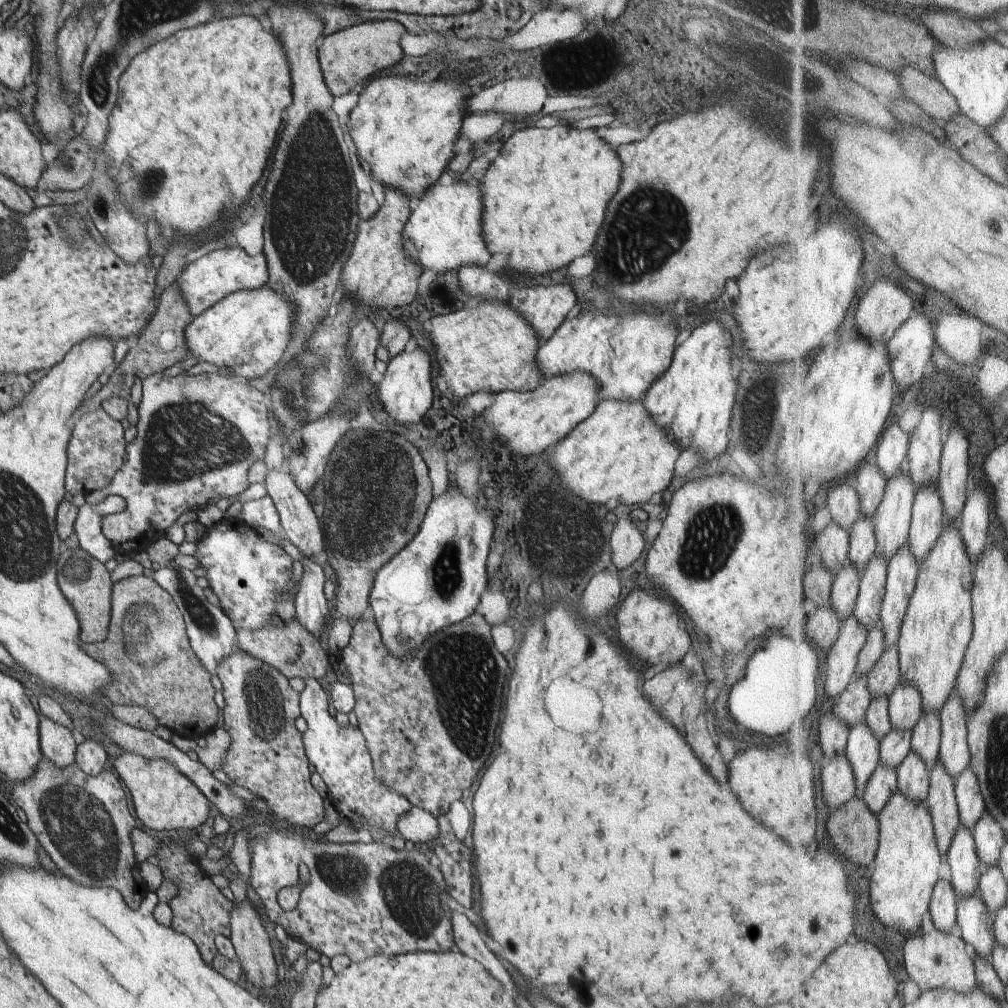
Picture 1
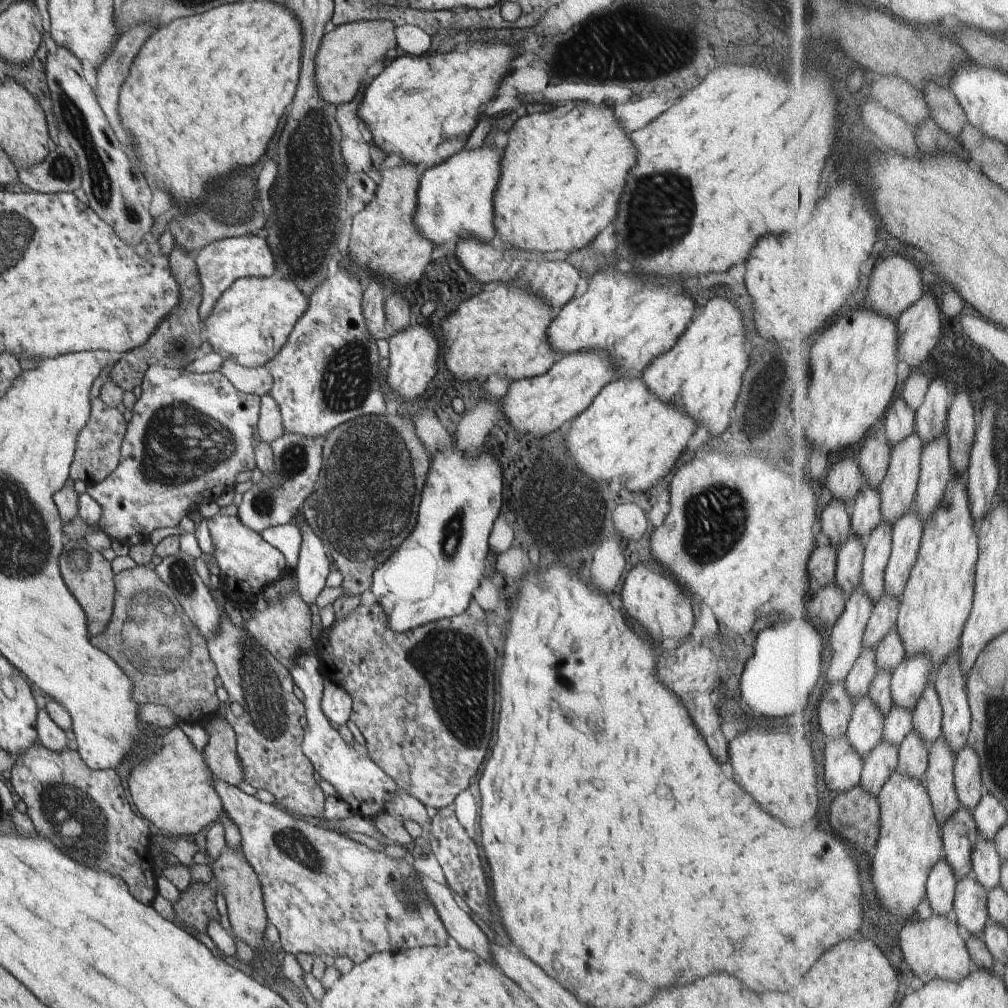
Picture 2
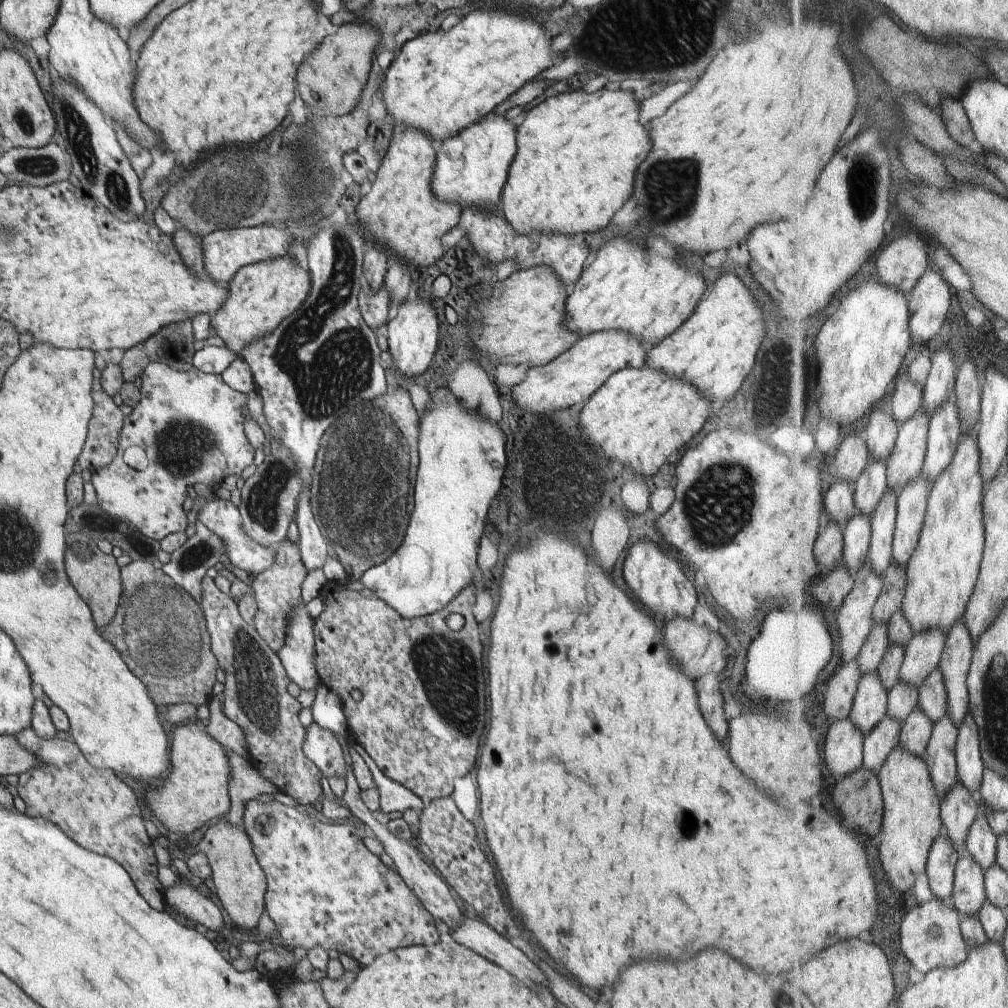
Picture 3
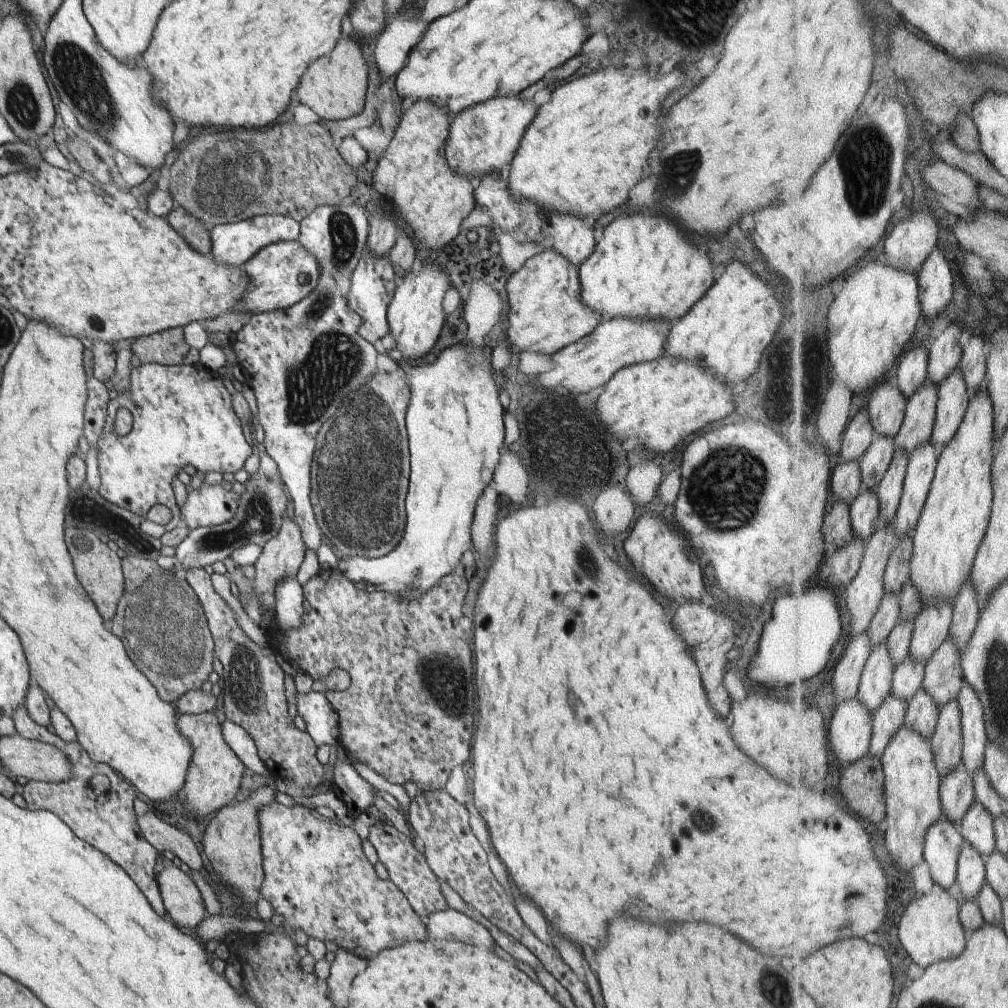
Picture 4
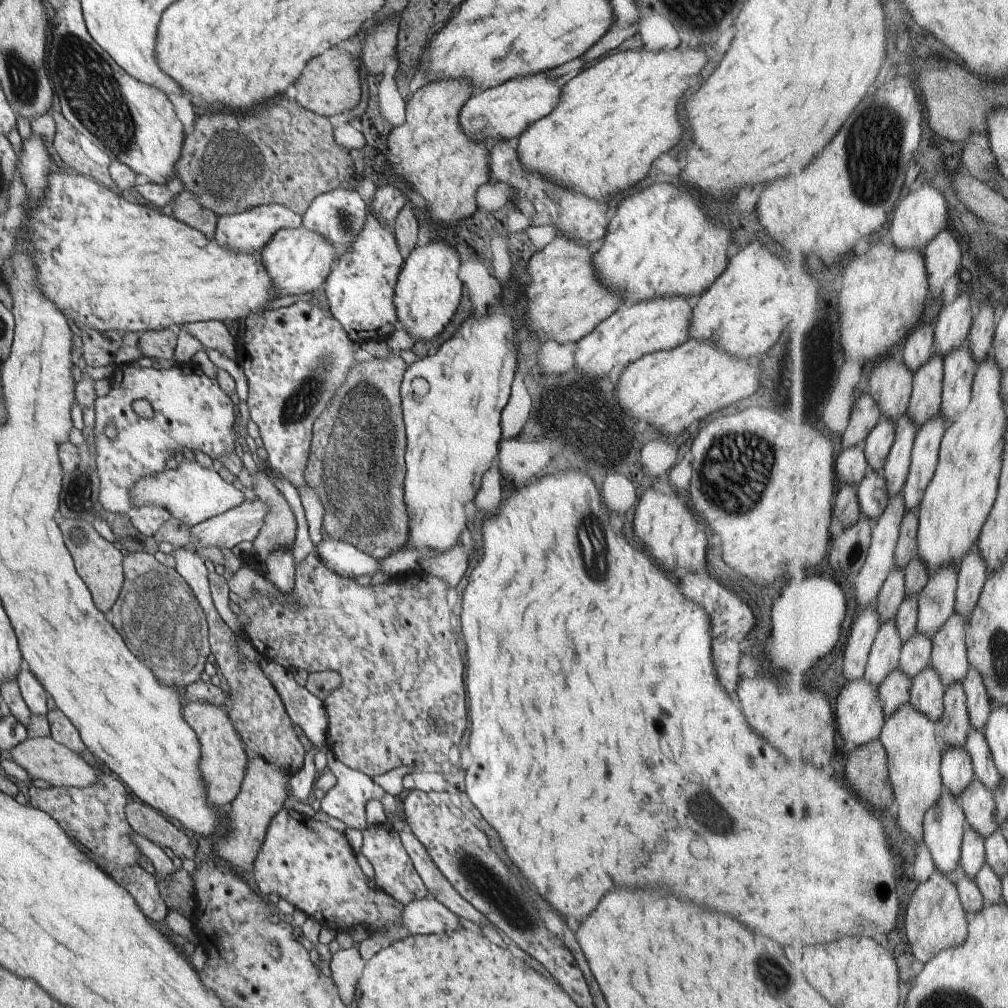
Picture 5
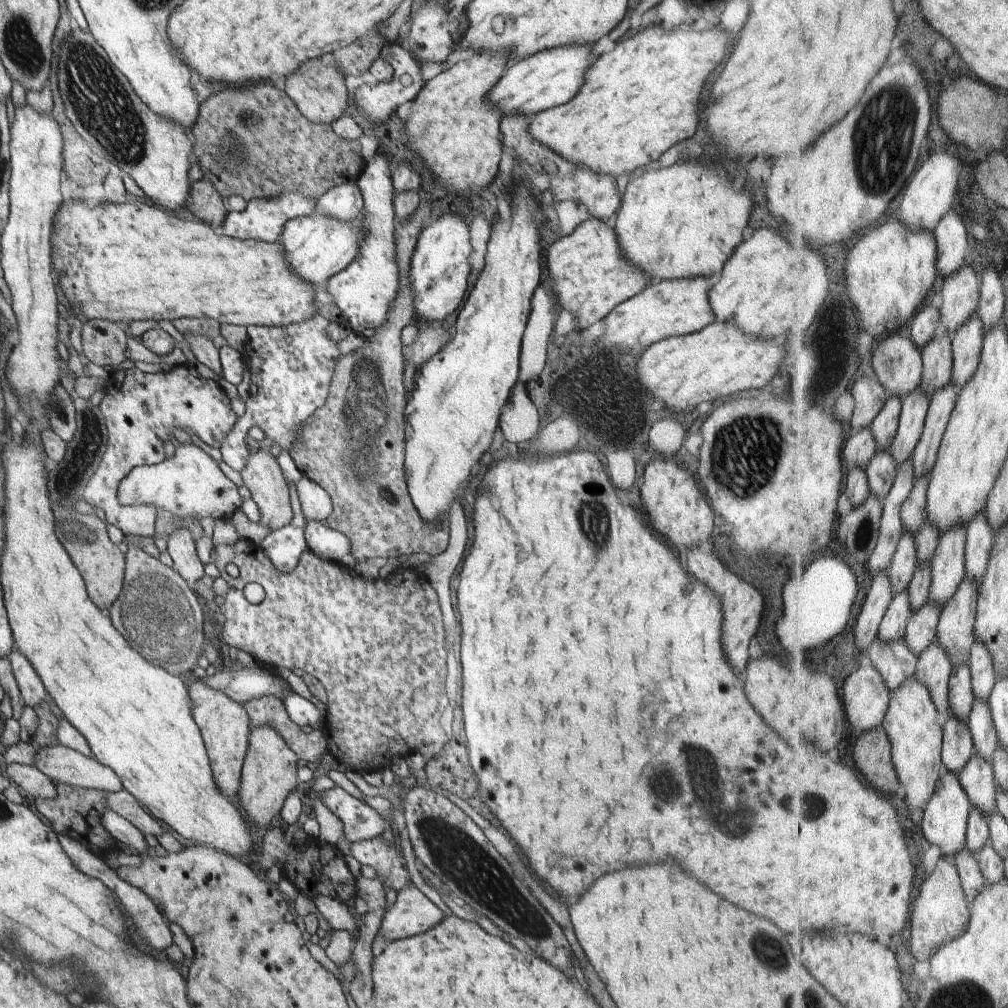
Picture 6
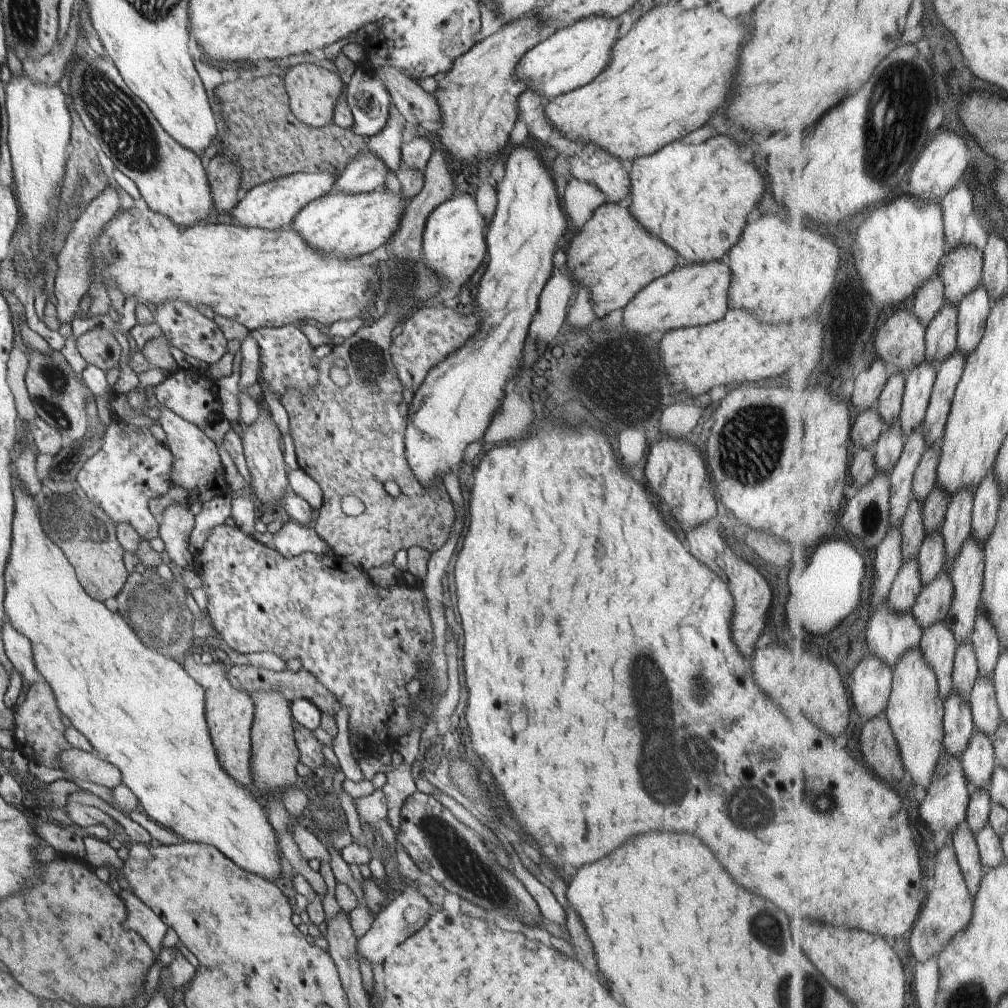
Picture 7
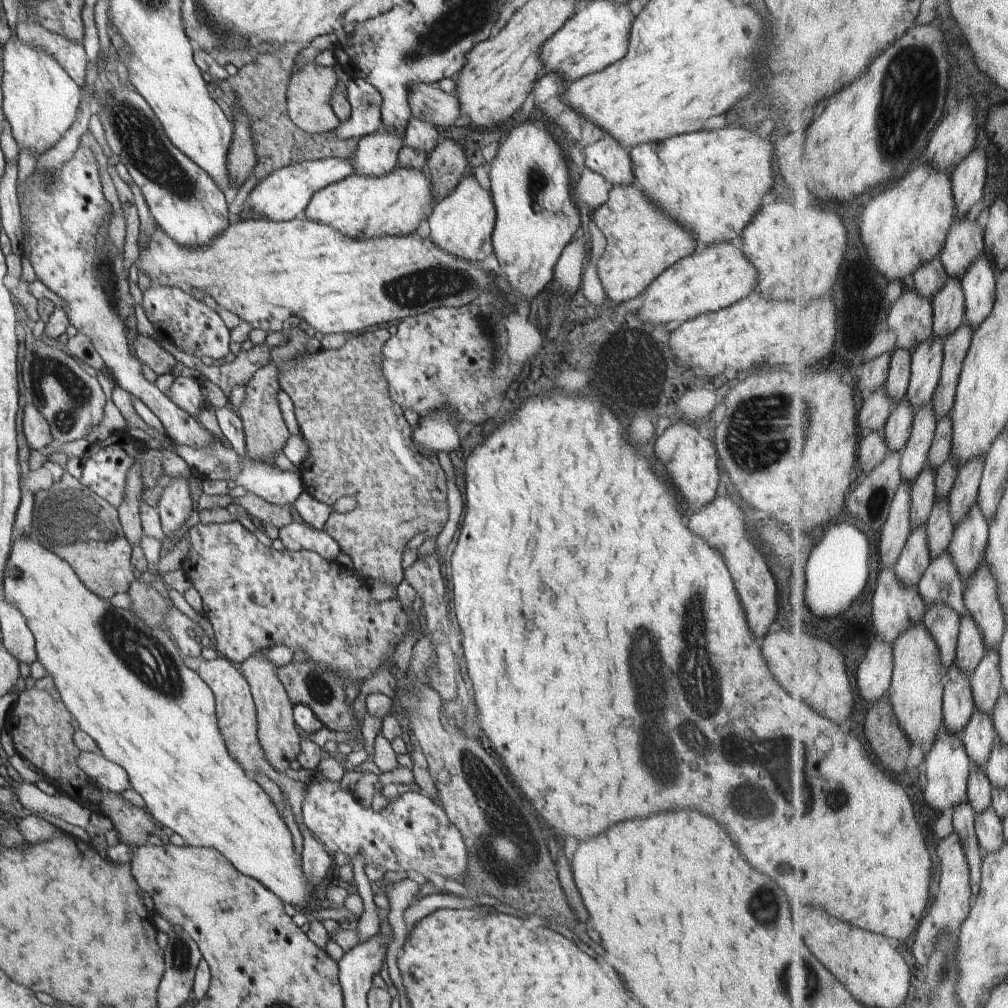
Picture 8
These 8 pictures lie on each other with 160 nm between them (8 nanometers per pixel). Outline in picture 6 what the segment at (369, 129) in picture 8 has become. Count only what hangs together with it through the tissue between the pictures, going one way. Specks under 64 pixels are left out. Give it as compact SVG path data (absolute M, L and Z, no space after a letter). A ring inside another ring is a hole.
M400 45L396 46L396 62L414 62L414 76L400 78L393 74L390 80L379 82L376 86L357 88L358 112L374 123L387 120L400 105L409 105L424 86L415 58Z

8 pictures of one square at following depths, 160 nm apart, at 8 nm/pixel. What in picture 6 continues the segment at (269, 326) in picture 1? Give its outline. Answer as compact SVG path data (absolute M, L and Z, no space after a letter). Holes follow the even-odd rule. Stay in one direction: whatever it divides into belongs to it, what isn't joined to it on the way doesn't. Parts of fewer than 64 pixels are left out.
M314 212L307 217L290 219L284 225L278 242L285 252L285 261L302 280L311 285L322 284L342 272L358 254L359 242L363 239L362 223L345 223Z

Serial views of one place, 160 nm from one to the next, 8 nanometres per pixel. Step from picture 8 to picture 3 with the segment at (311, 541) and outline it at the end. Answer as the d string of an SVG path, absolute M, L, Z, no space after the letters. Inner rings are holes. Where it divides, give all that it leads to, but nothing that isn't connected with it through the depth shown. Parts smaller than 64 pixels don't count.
M303 604L297 607L285 630L284 646L277 654L288 678L302 690L317 690L321 684L315 665L313 621Z

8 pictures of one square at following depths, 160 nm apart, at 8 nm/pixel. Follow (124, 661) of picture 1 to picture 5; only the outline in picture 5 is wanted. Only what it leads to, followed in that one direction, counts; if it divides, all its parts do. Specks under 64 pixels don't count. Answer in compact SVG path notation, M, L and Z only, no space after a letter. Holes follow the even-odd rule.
M129 552L123 558L123 587L110 610L109 618L114 628L125 639L136 656L151 667L160 684L183 691L188 685L200 679L204 664L211 659L211 646L208 635L209 626L206 613L195 598L190 585L175 569L165 567L146 552Z

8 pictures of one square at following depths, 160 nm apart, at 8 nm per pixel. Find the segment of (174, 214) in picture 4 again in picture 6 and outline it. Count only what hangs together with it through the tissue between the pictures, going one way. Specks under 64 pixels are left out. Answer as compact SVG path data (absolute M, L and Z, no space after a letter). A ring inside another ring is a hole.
M206 178L190 185L186 207L199 221L220 231L229 210L225 207L221 194Z

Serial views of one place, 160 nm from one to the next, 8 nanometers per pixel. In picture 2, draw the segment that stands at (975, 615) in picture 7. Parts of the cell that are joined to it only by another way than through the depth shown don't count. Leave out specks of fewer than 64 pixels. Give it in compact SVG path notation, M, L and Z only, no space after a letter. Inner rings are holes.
M934 682L926 691L915 712L915 730L929 743L935 744L944 736L945 706Z

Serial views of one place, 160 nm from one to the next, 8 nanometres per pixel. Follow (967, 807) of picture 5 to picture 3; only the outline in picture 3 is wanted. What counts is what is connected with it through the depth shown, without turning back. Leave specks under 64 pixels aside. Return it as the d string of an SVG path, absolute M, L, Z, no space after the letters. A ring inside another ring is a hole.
M986 814L974 823L966 848L972 856L987 870L999 862L999 842L1001 837L992 826Z

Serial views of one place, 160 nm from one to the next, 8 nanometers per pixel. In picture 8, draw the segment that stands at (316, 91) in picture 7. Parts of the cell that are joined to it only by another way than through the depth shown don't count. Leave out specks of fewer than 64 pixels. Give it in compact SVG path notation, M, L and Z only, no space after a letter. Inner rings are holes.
M304 62L293 72L287 88L286 104L289 117L299 129L313 135L327 134L341 123L331 105L337 80L334 66L317 65L315 62Z

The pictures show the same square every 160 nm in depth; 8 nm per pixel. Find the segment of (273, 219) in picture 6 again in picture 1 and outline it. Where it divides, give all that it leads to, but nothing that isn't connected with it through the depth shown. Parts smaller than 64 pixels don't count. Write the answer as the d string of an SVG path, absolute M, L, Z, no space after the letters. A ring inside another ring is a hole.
M225 248L209 252L177 271L175 282L190 314L197 317L230 293L267 286L268 278L267 260L263 253L250 256L244 249Z

